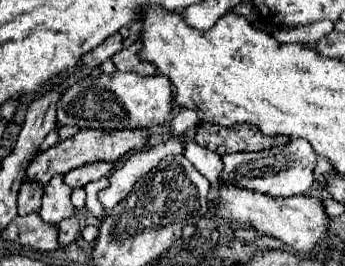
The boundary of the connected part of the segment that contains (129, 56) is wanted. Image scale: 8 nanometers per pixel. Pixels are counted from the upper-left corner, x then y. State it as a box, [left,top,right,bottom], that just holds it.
[112,41,156,75]

